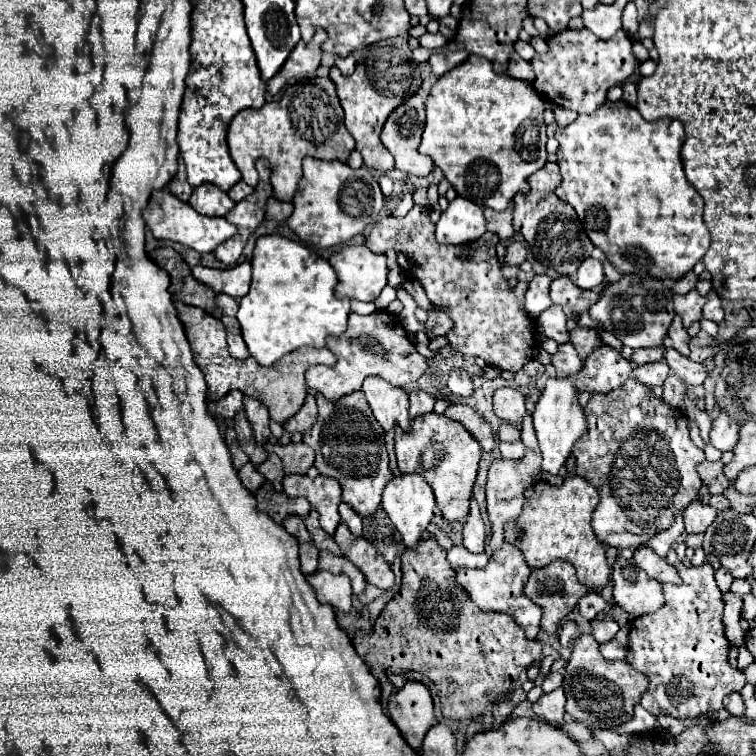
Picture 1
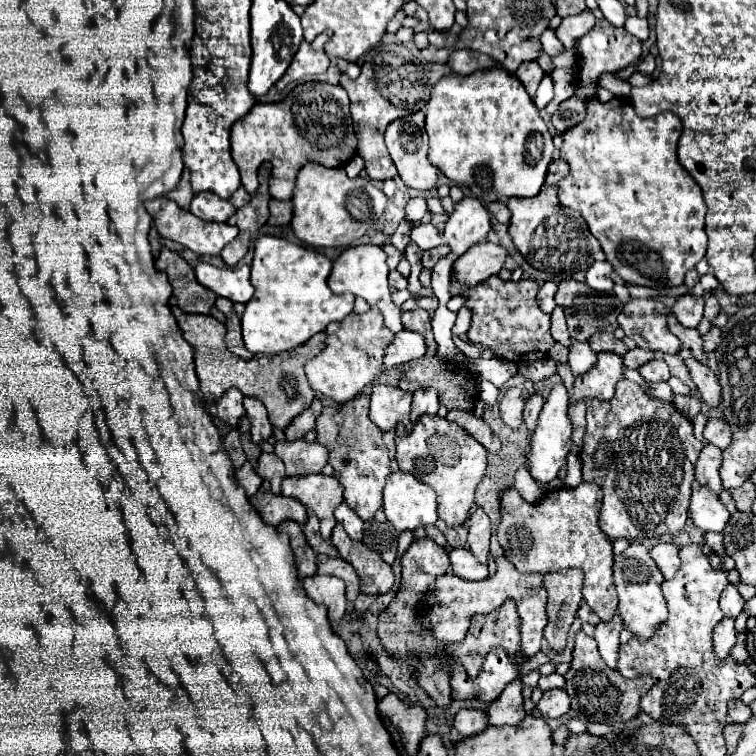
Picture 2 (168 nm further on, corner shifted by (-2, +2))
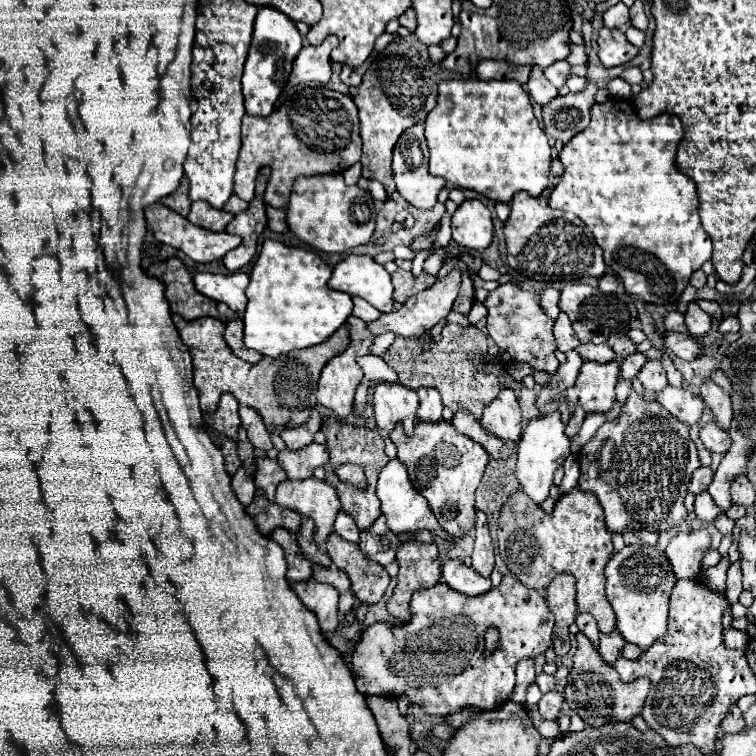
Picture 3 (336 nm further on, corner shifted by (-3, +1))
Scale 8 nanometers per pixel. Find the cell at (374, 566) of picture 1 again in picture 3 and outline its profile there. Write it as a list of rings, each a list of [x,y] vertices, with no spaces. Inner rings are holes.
[[[332,532],[326,542],[326,552],[338,566],[338,570],[348,574],[352,582],[352,592],[360,602],[374,604],[382,598],[384,590],[390,584],[390,576],[380,564],[368,560],[356,544],[346,542]]]

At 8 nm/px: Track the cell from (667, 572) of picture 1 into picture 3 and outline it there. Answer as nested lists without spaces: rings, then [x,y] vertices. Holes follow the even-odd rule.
[[[700,528],[676,534],[664,554],[668,556],[676,578],[682,580],[682,578],[696,578],[700,574],[700,562],[708,548],[710,548],[710,534],[708,530]]]

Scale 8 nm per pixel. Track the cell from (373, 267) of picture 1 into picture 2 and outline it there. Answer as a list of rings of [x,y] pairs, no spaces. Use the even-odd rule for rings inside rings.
[[[355,245],[345,249],[333,263],[333,271],[329,275],[329,287],[333,289],[333,293],[353,293],[357,297],[363,297],[371,307],[377,307],[383,313],[385,325],[393,333],[397,333],[403,329],[401,309],[391,301],[387,275],[389,275],[387,253],[379,245]]]

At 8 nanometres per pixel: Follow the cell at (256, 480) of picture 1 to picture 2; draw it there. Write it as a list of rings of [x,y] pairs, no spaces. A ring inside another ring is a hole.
[[[245,461],[245,465],[243,465],[241,469],[237,469],[237,471],[235,471],[235,479],[237,479],[237,483],[245,489],[247,497],[255,495],[255,493],[257,493],[257,489],[261,487],[261,477],[255,473],[255,469],[251,467],[251,463],[249,463],[249,461]]]

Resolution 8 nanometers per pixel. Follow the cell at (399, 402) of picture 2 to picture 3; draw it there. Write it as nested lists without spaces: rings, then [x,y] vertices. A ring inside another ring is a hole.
[[[380,382],[374,388],[374,418],[380,430],[392,432],[392,428],[400,422],[406,434],[412,434],[416,410],[418,394],[406,386],[400,386],[400,382]]]

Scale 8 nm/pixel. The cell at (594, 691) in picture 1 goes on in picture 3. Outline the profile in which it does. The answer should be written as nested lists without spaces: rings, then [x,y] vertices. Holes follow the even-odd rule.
[[[576,634],[578,650],[574,654],[574,666],[568,676],[568,684],[564,690],[564,704],[562,714],[578,714],[588,726],[602,726],[608,722],[630,722],[634,716],[640,714],[646,694],[650,690],[648,678],[640,678],[632,684],[626,684],[620,680],[620,676],[614,672],[614,668],[604,662],[598,654],[598,650],[590,644],[584,634]]]

